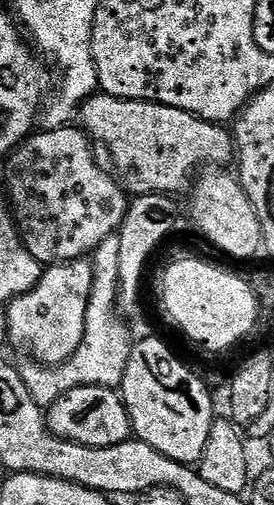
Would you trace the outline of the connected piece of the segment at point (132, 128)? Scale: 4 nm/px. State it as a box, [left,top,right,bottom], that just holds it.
[78,92,234,196]

